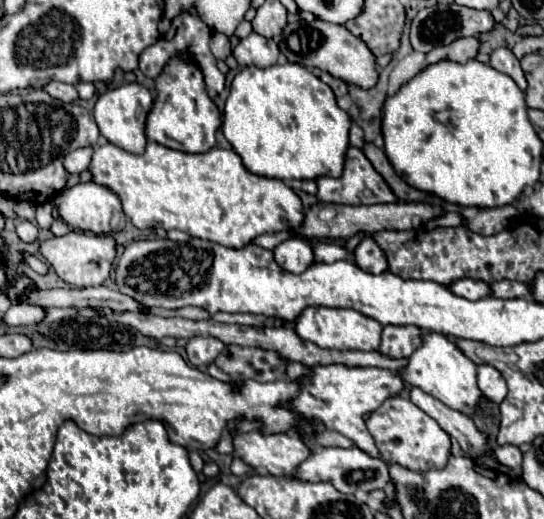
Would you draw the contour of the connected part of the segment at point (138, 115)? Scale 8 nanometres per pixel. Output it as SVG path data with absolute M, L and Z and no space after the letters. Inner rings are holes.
M123 84L115 90L109 90L99 96L95 104L95 122L101 130L101 134L115 146L131 152L131 154L141 154L145 150L147 138L145 138L145 118L151 108L153 96L145 86L139 84Z

